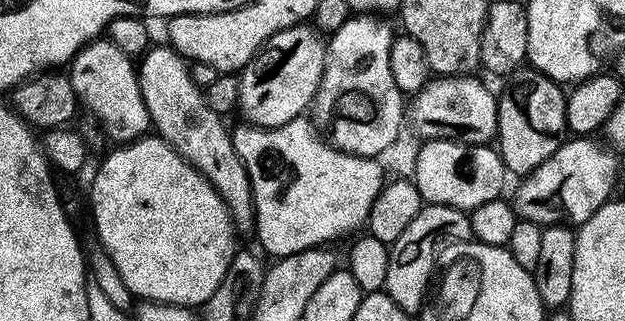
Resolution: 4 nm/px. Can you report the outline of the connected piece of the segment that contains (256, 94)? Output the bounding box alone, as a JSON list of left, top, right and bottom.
[238,23,326,128]

